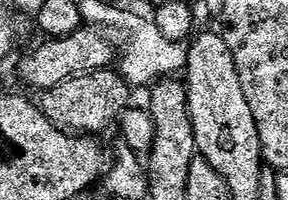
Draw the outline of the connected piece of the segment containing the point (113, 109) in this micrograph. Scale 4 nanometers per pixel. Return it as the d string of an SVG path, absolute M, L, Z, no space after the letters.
M108 67L67 78L67 82L59 82L59 86L44 89L40 93L39 103L56 128L70 134L101 134L97 132L111 127L112 124L114 127L126 108L130 107L129 92L131 85L120 71Z

